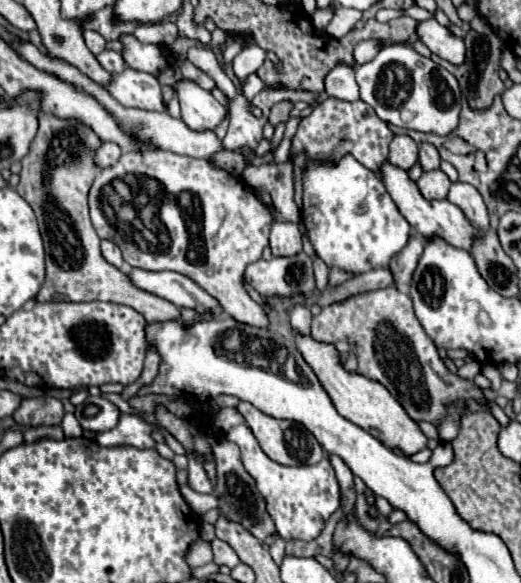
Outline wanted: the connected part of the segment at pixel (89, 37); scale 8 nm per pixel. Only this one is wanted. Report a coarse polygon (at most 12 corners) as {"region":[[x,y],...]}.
{"region":[[86,32],[84,40],[92,54],[106,48],[106,40],[98,32]]}

